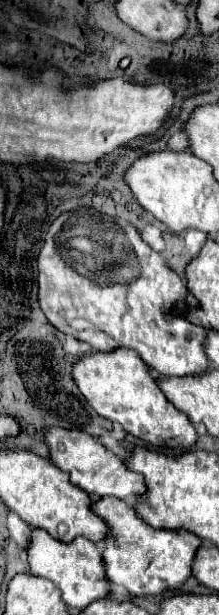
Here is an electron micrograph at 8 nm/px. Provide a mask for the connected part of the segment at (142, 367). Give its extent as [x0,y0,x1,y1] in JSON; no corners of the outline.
[73,349,199,453]

